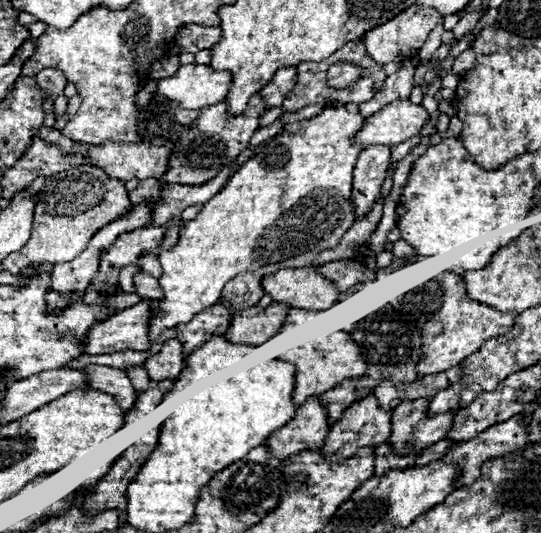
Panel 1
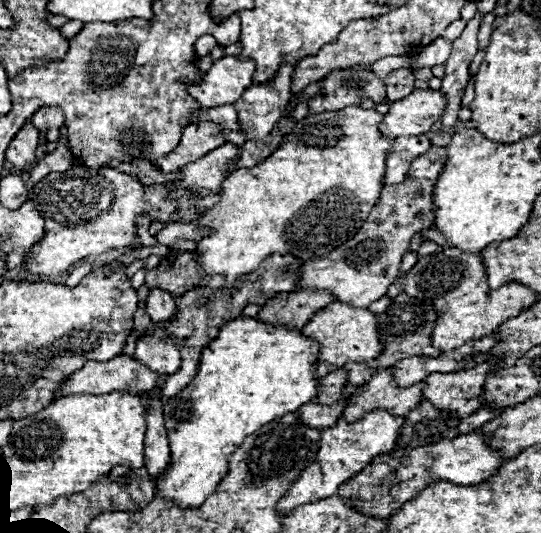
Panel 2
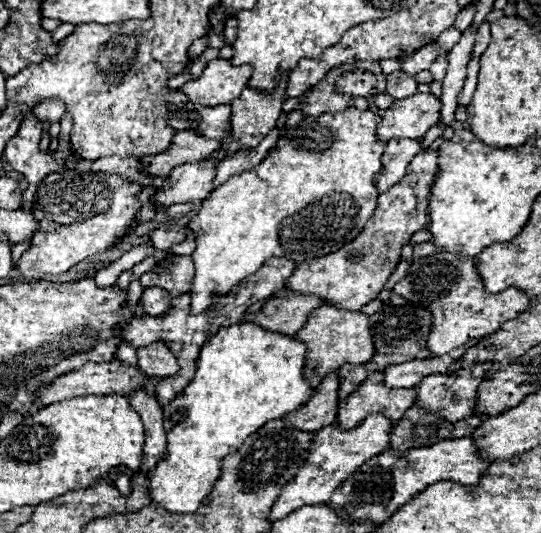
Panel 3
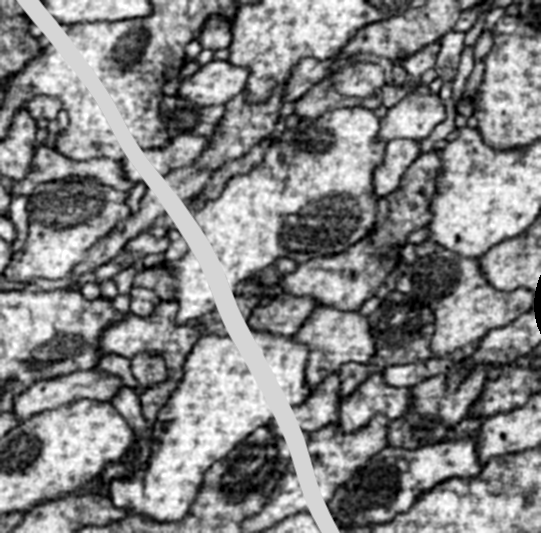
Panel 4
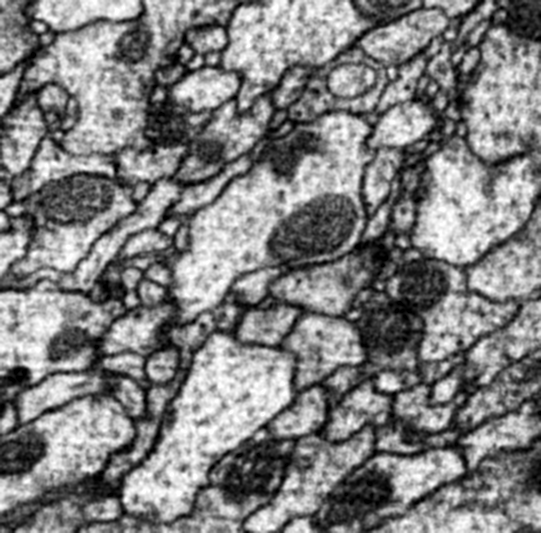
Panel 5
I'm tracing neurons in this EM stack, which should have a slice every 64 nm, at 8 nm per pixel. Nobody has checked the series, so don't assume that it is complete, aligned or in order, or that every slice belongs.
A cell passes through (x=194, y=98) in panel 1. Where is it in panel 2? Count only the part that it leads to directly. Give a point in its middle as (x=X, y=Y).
(x=223, y=84)

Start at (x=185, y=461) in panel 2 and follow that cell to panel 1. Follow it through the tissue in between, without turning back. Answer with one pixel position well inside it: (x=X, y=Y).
(x=230, y=399)

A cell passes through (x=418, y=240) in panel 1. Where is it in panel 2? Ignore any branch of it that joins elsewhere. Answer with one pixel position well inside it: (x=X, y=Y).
(x=486, y=193)

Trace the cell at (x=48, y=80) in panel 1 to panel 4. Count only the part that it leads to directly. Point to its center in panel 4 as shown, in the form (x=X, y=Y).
(x=45, y=108)

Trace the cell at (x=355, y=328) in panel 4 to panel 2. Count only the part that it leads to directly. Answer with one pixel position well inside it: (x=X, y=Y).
(x=346, y=335)

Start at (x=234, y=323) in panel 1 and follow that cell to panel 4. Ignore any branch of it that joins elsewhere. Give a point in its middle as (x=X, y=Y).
(x=283, y=319)

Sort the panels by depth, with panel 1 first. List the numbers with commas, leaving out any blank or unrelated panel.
1, 5, 4, 3, 2

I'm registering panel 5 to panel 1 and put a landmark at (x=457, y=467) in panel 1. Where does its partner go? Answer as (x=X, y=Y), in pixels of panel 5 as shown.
(x=454, y=461)

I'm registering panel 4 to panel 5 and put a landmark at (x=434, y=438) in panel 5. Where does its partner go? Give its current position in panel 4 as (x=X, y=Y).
(x=441, y=434)

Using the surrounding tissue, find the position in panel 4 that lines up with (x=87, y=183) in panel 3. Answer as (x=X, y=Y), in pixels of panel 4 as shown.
(x=80, y=187)

